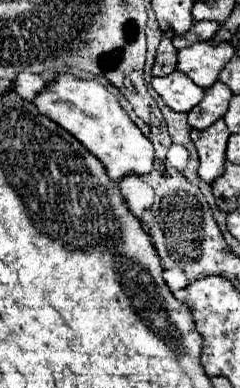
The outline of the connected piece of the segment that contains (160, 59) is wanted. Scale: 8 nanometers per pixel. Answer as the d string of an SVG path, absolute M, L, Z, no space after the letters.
M171 30L163 32L163 40L157 48L157 58L153 66L153 76L167 76L177 68L177 50L171 44Z

